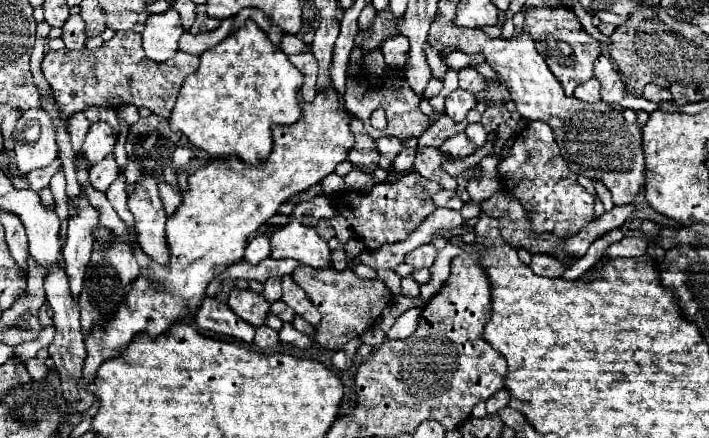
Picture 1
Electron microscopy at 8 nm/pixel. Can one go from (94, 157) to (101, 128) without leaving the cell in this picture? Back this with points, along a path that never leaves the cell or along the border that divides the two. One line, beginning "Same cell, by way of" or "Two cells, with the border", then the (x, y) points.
Same cell, by way of (102, 143)

